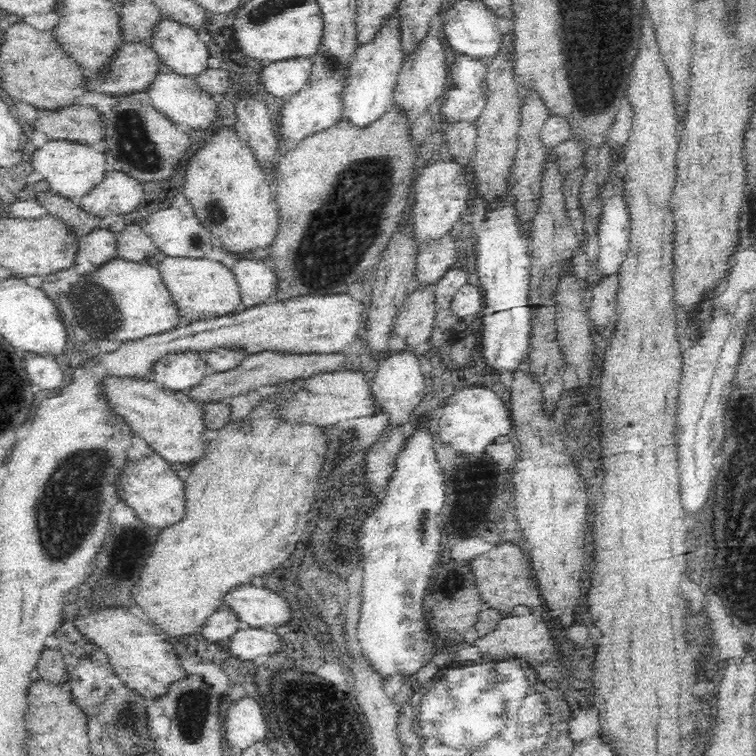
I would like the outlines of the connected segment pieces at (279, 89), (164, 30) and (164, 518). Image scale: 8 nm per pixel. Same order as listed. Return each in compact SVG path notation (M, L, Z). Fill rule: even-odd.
M300 56L288 60L264 63L259 82L264 91L272 96L287 99L308 82L313 67L313 58Z
M162 19L155 24L149 43L160 57L159 70L163 73L192 78L209 68L206 43L198 39L196 29L181 21Z
M152 453L137 461L127 460L119 479L120 488L117 490L119 496L136 511L144 524L165 529L184 518L187 501L185 481L158 453Z

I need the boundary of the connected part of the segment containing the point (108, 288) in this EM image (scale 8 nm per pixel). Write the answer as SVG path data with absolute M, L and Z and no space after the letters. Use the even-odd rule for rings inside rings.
M102 226L79 238L75 270L80 282L74 285L70 294L65 294L65 300L54 301L58 316L65 324L64 348L80 348L82 342L88 344L96 338L122 343L169 332L180 326L179 308L165 287L159 266L119 258L116 235Z

